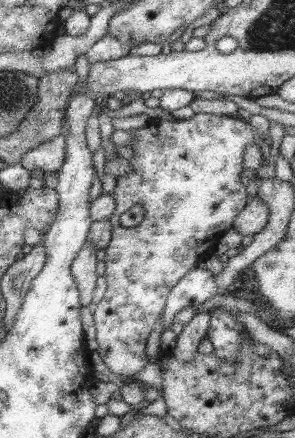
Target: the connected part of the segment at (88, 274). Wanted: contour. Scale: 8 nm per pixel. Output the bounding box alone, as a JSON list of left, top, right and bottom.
[71,240,97,308]

